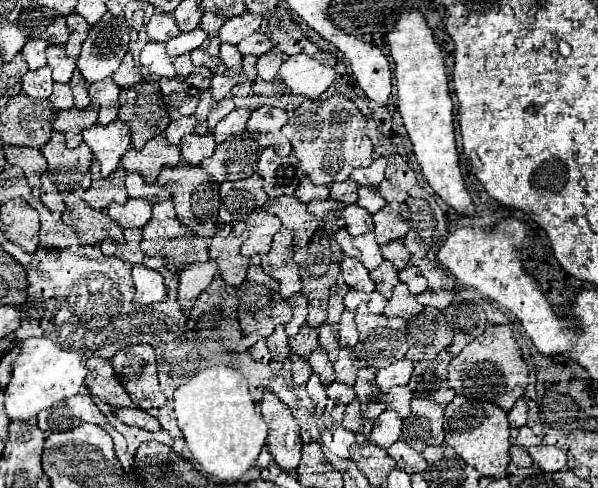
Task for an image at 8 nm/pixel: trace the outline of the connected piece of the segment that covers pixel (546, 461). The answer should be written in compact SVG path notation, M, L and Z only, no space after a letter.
M537 445L537 447L529 447L527 449L533 465L545 469L545 471L561 471L567 465L567 455L551 445Z

